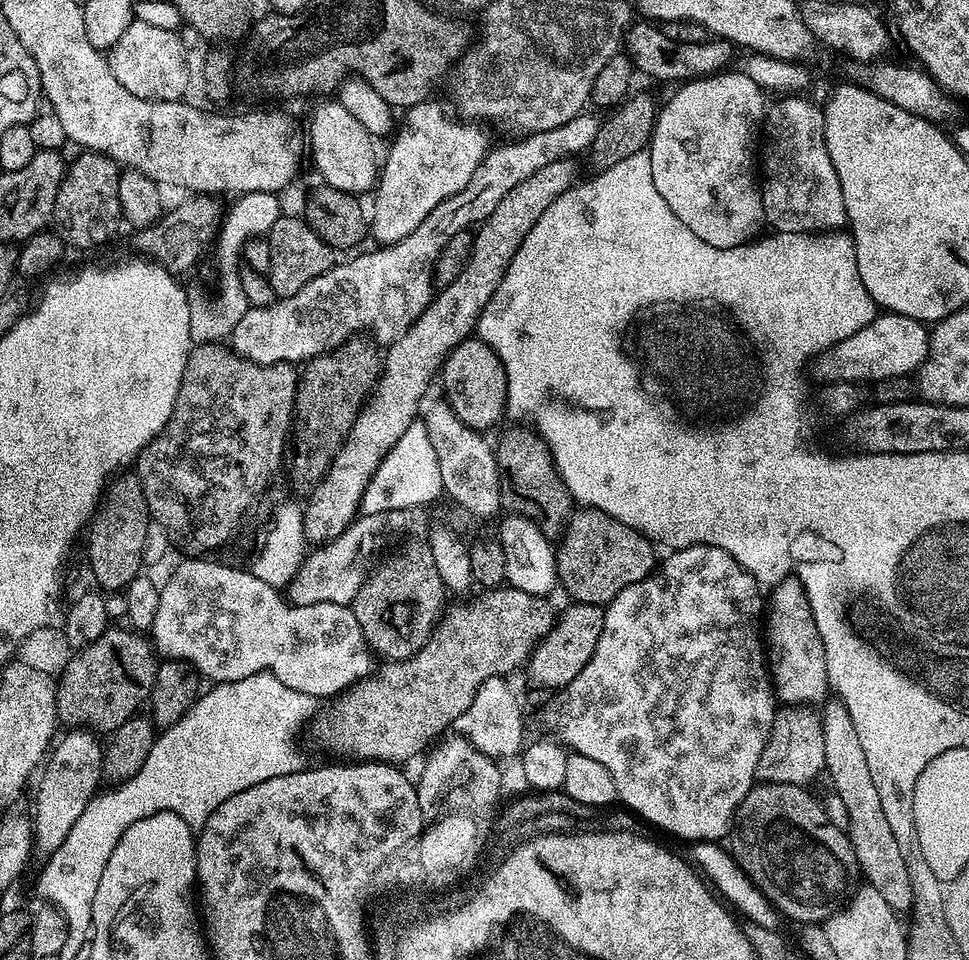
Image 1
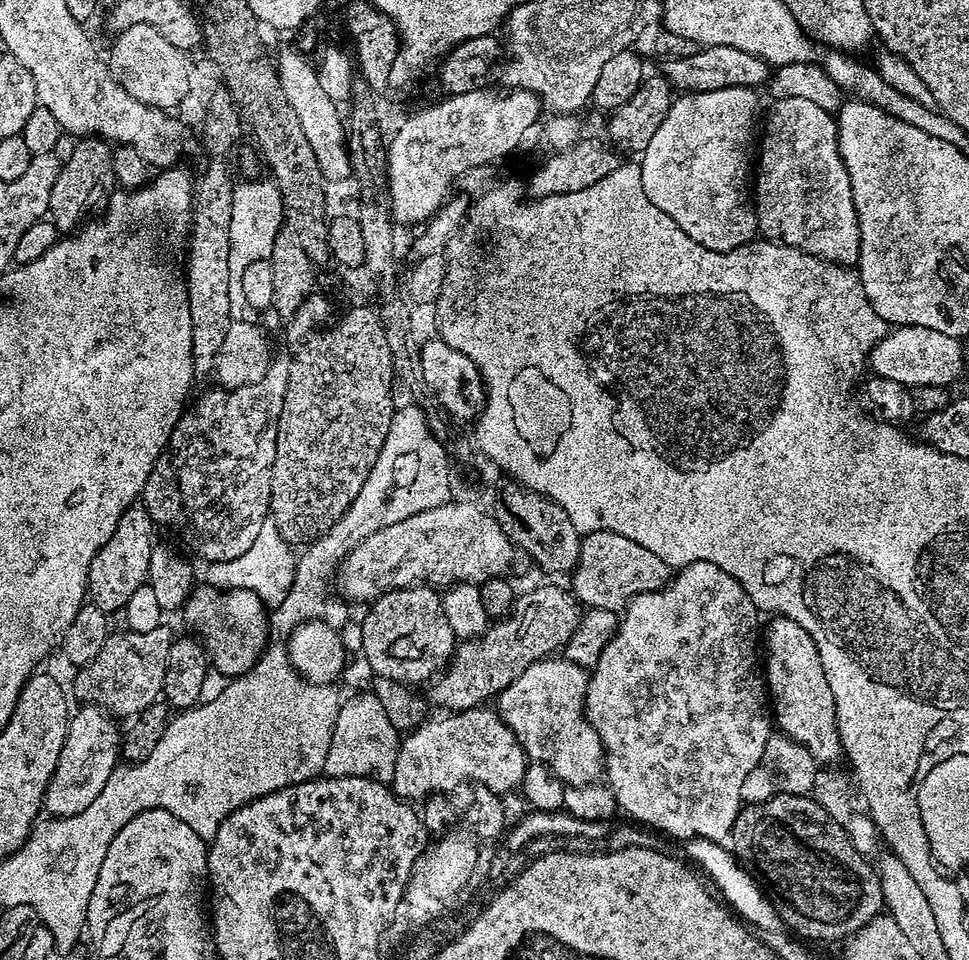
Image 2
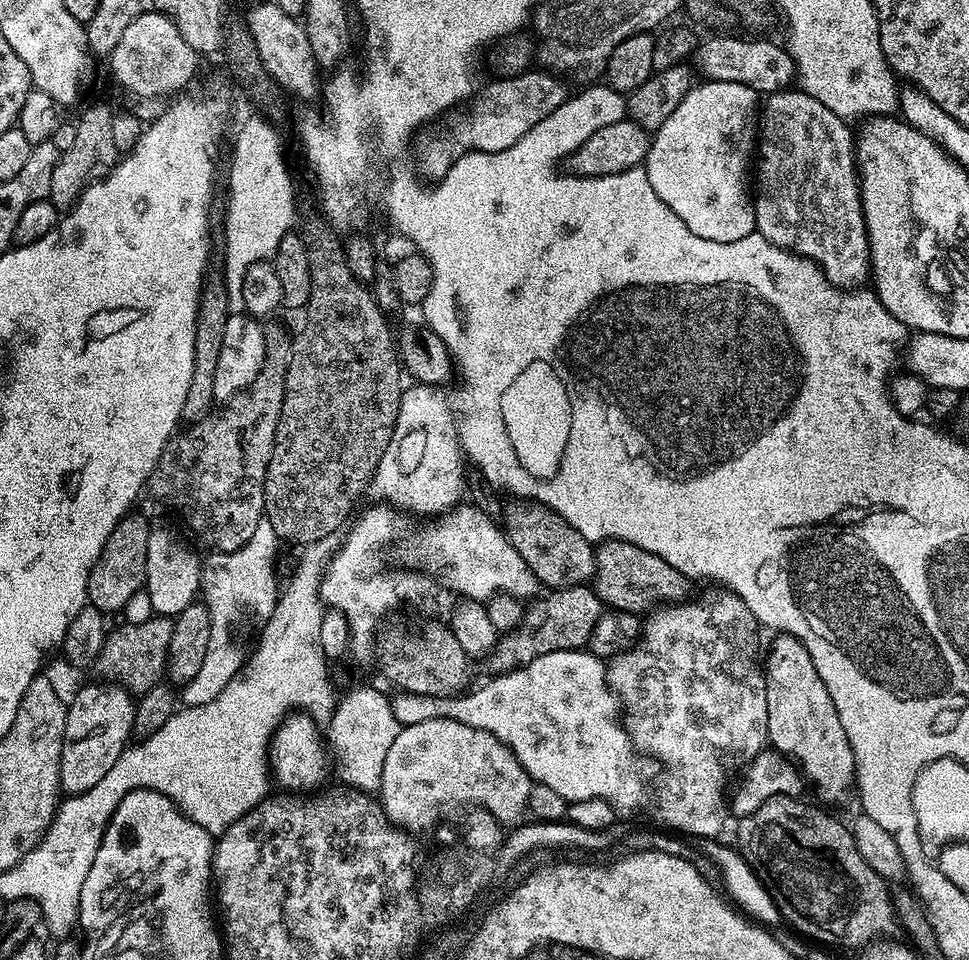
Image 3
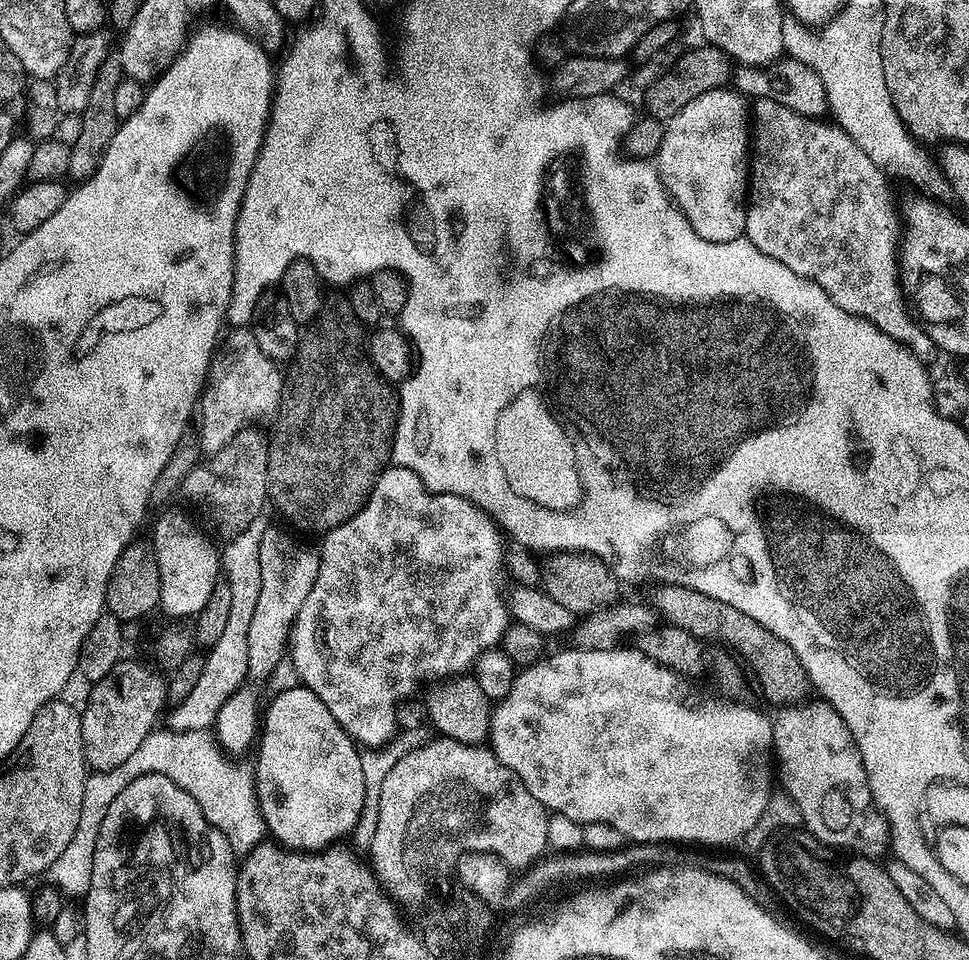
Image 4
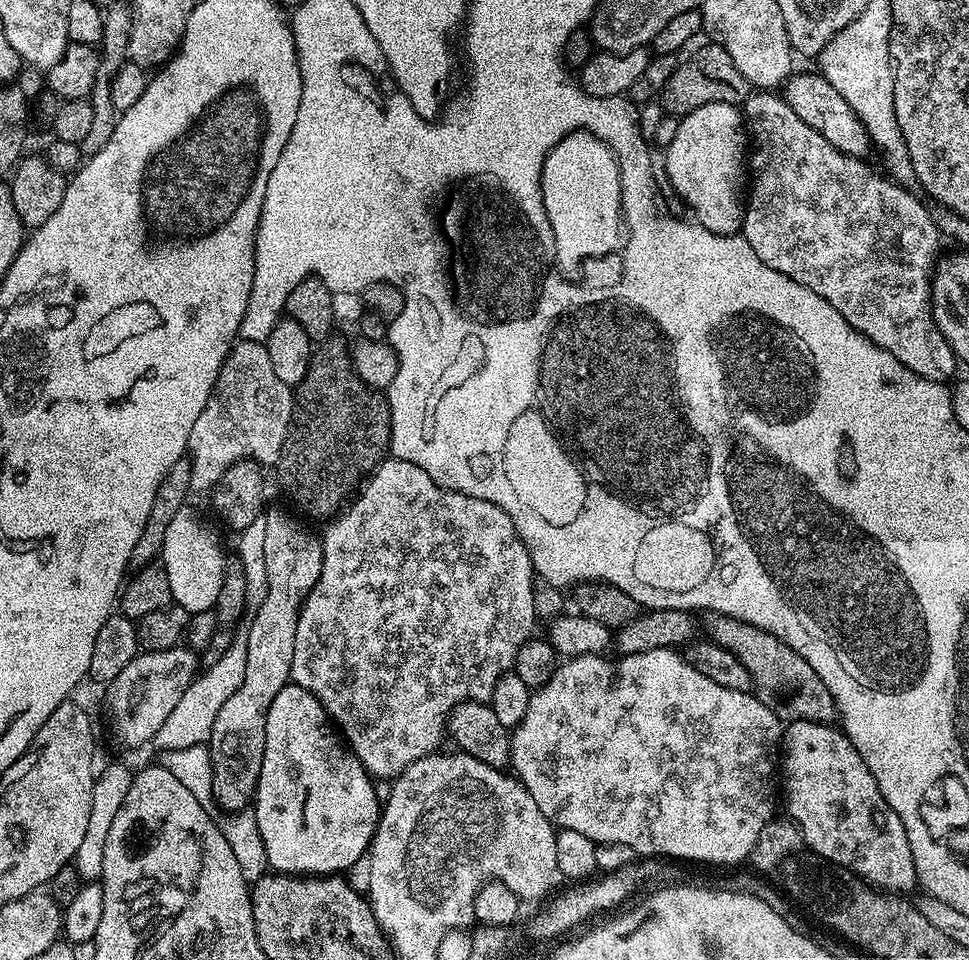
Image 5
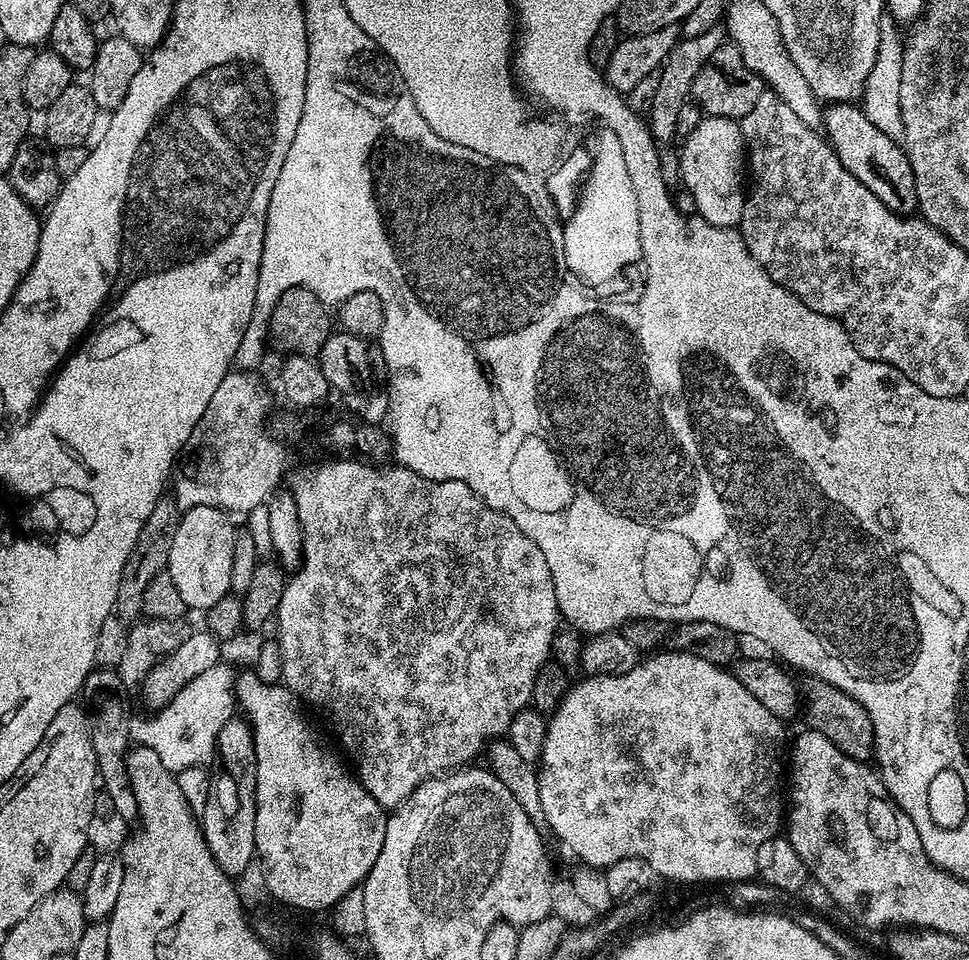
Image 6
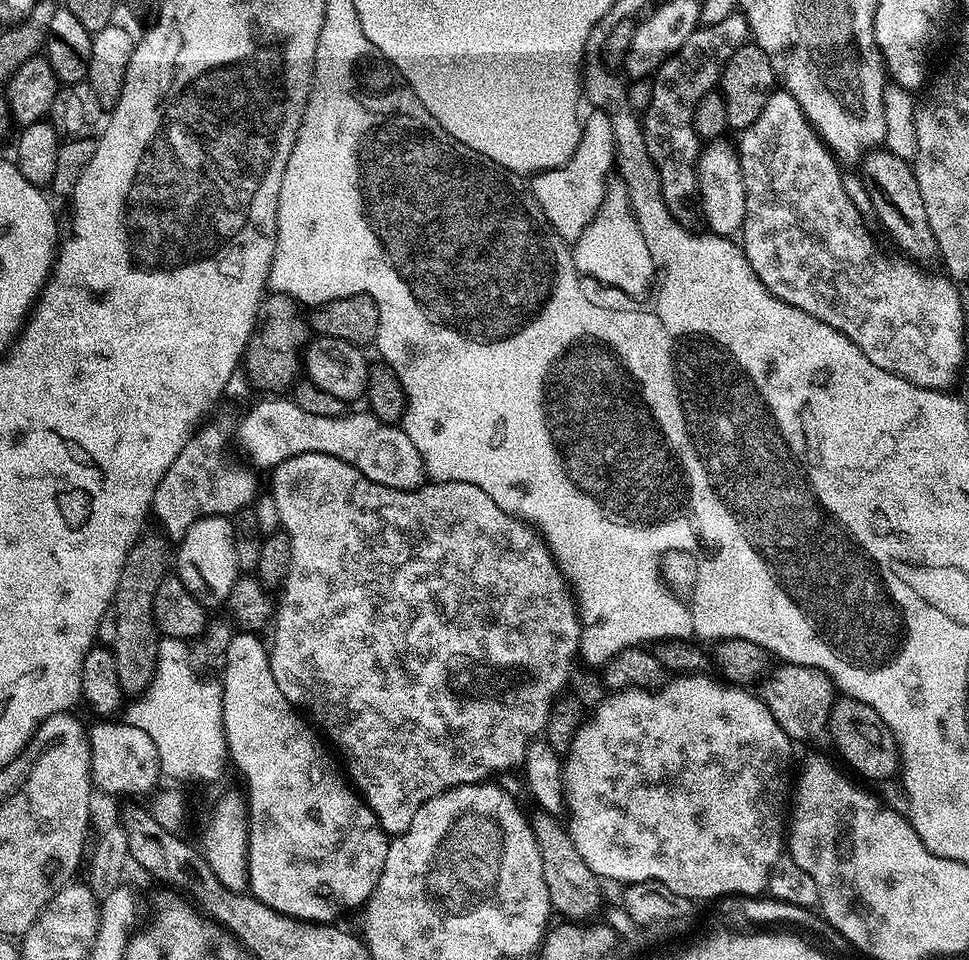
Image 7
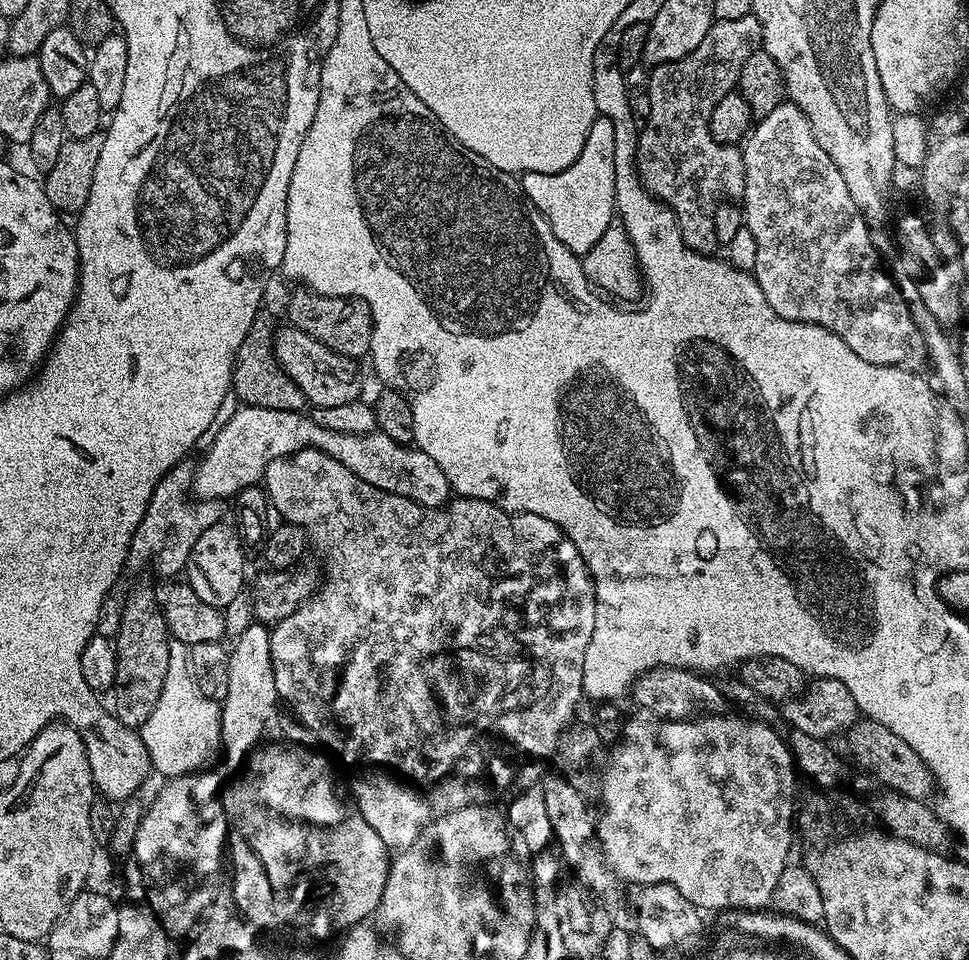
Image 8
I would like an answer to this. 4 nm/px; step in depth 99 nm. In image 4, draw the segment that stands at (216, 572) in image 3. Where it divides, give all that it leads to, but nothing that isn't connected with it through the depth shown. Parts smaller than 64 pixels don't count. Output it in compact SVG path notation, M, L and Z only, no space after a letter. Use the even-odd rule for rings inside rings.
M249 530L243 536L227 541L220 552L220 571L230 588L230 618L226 621L226 631L218 637L212 647L207 649L205 666L194 690L186 700L167 713L167 727L173 732L194 732L208 730L215 725L216 716L223 703L232 695L239 693L243 680L249 679L247 668L247 642L250 622L253 621L254 608L258 604L259 586L262 576L259 573L260 536Z

